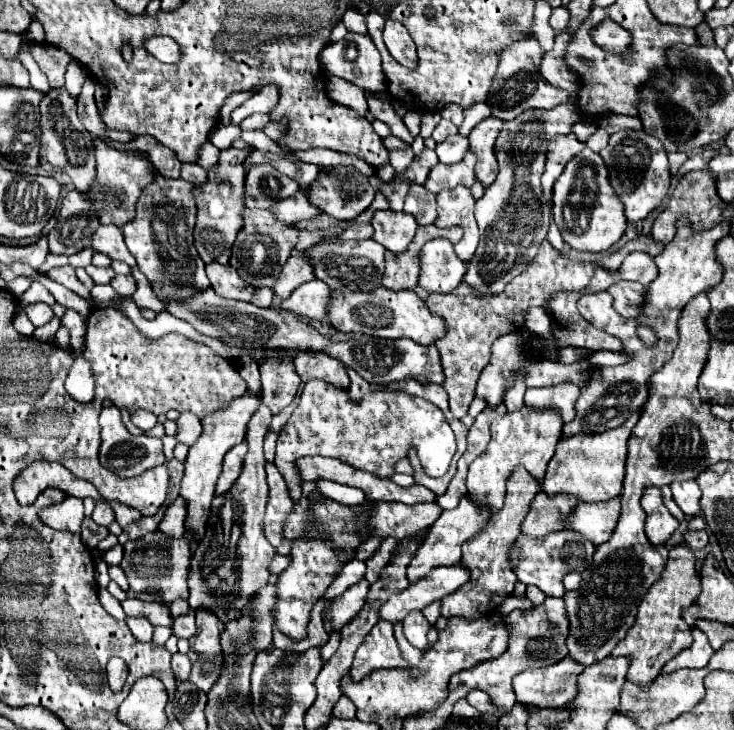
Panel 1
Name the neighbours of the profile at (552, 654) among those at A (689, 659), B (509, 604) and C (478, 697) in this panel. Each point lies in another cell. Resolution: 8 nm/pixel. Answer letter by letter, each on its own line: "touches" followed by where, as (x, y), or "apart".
A: apart
B: touches (518, 608)
C: touches (489, 698)

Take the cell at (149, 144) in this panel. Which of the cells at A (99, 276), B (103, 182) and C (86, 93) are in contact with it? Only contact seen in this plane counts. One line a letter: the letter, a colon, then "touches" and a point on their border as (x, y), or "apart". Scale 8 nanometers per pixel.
A: apart
B: touches (127, 151)
C: touches (114, 139)

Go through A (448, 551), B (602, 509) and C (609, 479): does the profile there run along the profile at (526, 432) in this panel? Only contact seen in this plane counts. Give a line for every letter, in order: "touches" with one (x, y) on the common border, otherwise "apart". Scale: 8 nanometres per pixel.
A: touches (478, 505)
B: apart
C: touches (549, 460)

